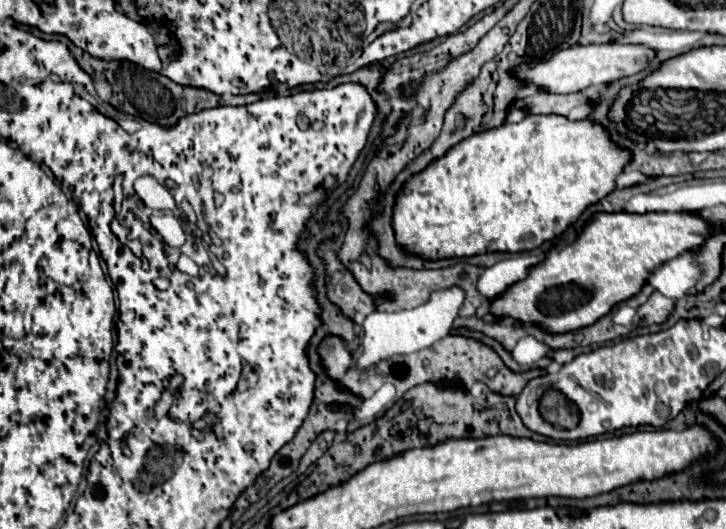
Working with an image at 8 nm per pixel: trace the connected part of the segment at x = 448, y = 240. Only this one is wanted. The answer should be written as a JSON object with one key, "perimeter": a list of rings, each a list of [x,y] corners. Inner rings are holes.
{"perimeter":[[[528,114],[518,124],[502,124],[500,128],[484,130],[484,132],[478,132],[476,136],[470,136],[470,138],[462,140],[460,144],[456,144],[456,148],[450,148],[440,160],[436,160],[436,164],[432,164],[432,168],[426,168],[424,172],[420,172],[420,176],[410,178],[404,184],[402,194],[398,196],[396,206],[394,206],[394,232],[396,232],[396,240],[410,254],[418,254],[418,256],[422,256],[426,260],[454,258],[454,256],[474,256],[474,254],[484,254],[484,252],[524,252],[524,250],[534,250],[534,248],[542,246],[546,240],[554,240],[556,236],[560,236],[570,224],[574,224],[580,218],[580,214],[590,204],[596,204],[604,196],[614,192],[616,190],[616,178],[622,174],[624,166],[630,160],[632,160],[632,150],[620,148],[610,138],[610,132],[604,126],[600,126],[598,122],[590,120],[590,118],[574,120],[572,122],[566,116],[558,116],[558,114],[546,114],[546,116]]]}

